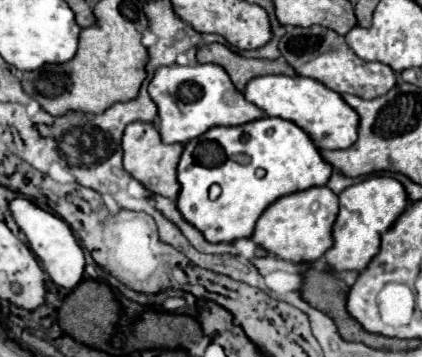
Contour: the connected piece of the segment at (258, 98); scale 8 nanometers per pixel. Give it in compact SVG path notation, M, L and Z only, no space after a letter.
M258 76L250 80L244 90L248 102L264 110L266 116L278 116L298 124L310 134L320 150L350 148L358 140L358 112L346 104L346 100L314 78L304 76Z

